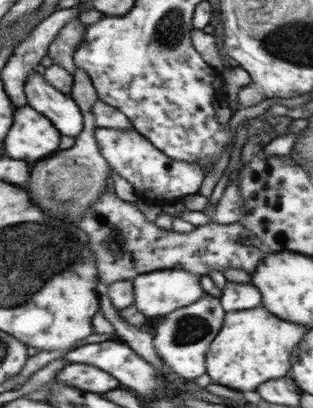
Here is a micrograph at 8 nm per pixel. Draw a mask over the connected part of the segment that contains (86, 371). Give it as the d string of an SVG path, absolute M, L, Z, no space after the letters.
M69 364L59 374L57 380L63 384L71 384L75 388L83 388L85 392L109 392L119 386L119 380L113 378L109 372L99 370L97 366L89 364Z

